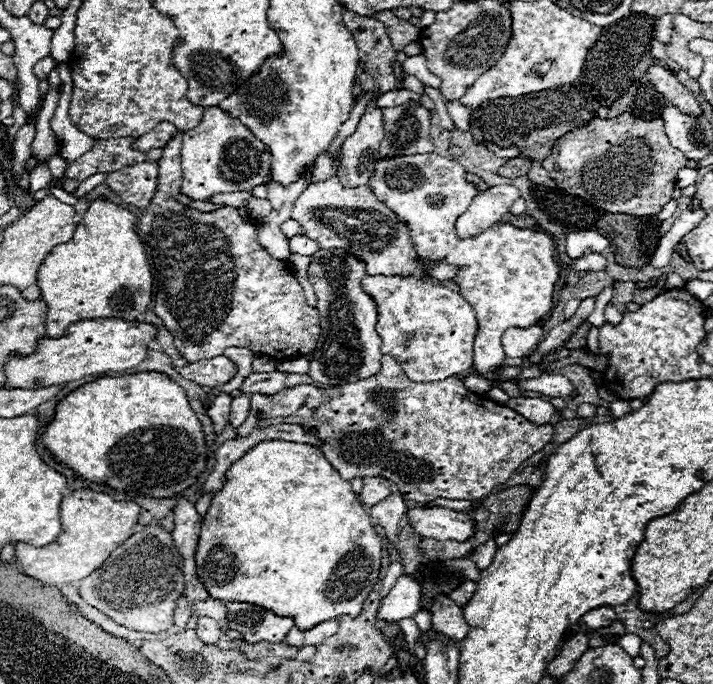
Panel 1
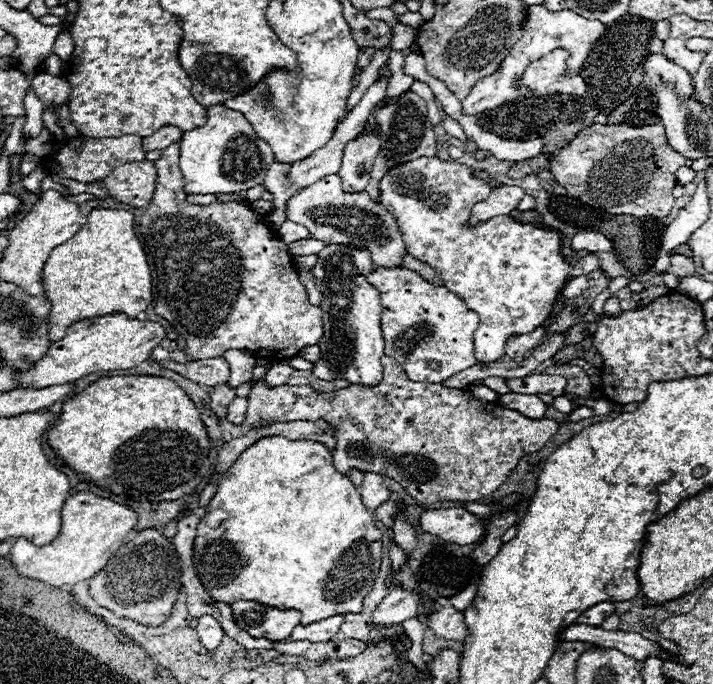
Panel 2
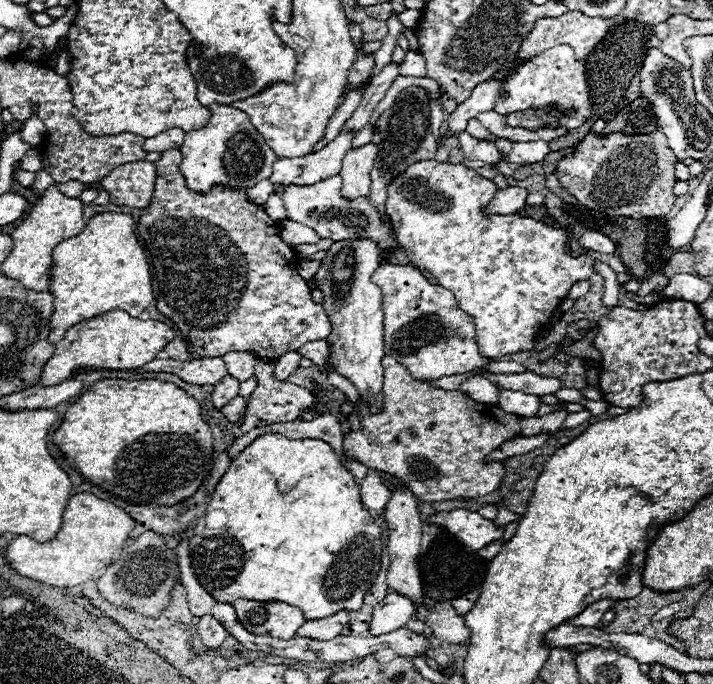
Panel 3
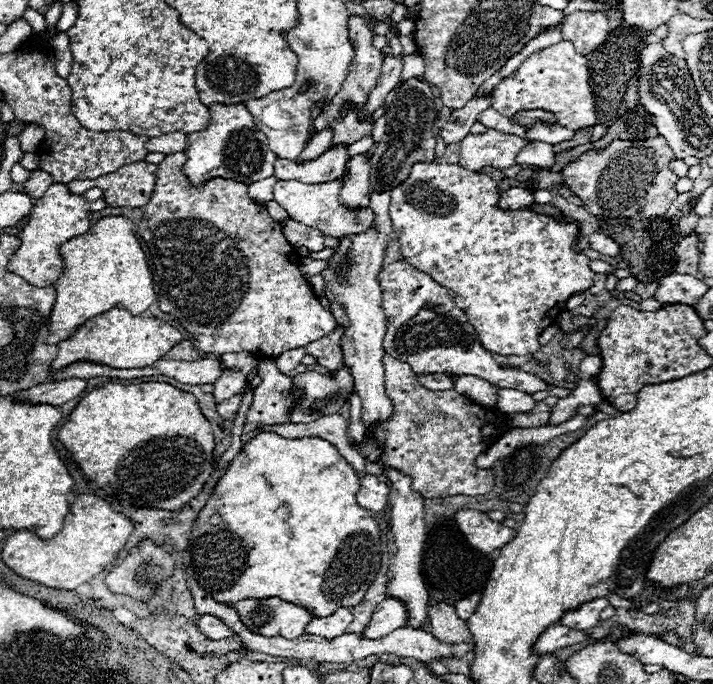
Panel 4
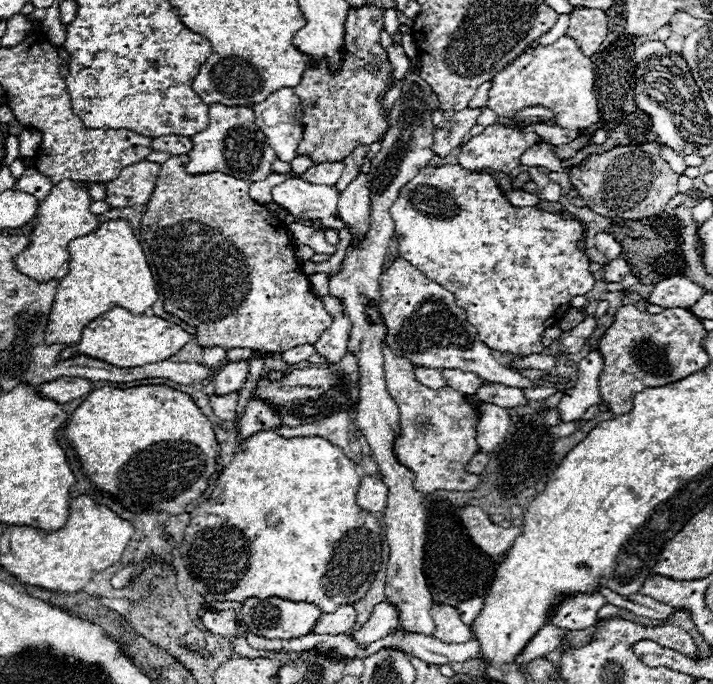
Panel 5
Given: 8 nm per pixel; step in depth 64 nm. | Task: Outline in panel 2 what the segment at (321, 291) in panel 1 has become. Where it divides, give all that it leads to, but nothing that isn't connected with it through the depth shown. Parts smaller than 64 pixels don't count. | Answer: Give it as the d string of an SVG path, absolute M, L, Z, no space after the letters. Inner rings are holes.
M326 246L322 252L318 252L318 262L312 268L314 282L322 294L322 302L318 304L322 308L322 324L324 324L324 336L318 342L322 350L322 358L314 364L312 374L318 380L332 382L334 378L344 378L350 384L378 384L382 380L382 364L380 358L384 356L384 338L380 330L380 296L376 288L372 288L366 282L366 276L372 272L372 260L370 252L366 248L350 248L350 246Z

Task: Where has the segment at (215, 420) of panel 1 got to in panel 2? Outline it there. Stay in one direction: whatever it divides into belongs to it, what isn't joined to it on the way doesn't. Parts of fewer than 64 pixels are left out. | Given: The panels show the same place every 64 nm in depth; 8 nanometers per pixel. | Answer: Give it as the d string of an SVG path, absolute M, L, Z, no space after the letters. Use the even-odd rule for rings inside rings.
M226 384L216 386L216 388L212 390L210 410L212 410L218 418L226 418L226 408L228 408L228 404L230 404L234 398L236 398L236 394L234 394L232 388L228 388Z

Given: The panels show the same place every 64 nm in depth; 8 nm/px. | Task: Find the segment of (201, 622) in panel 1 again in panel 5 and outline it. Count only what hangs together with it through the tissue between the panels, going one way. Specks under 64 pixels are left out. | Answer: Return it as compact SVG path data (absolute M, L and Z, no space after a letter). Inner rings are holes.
M222 610L222 612L204 612L202 614L202 624L206 626L206 630L214 636L238 636L238 628L236 628L236 618L238 614L234 610Z

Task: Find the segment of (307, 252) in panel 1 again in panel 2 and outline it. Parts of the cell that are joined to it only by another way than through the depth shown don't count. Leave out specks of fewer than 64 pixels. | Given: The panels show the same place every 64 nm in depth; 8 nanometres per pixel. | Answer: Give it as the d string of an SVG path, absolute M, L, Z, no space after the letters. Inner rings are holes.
M296 240L292 244L288 244L290 254L294 256L310 256L310 254L318 254L322 248L326 248L326 244L322 240Z

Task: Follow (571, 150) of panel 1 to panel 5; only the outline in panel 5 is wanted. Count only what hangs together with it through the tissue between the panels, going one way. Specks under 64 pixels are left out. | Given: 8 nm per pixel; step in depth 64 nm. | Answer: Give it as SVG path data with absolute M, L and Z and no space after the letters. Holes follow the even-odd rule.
M660 142L640 146L616 146L604 154L590 154L578 166L572 166L570 184L582 200L590 202L590 210L606 218L642 220L664 212L666 204L676 196L678 174L660 156Z

